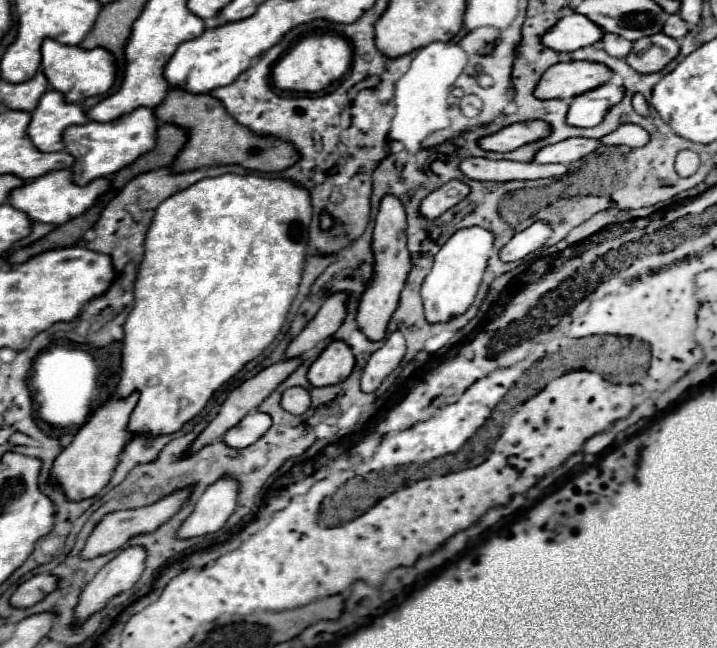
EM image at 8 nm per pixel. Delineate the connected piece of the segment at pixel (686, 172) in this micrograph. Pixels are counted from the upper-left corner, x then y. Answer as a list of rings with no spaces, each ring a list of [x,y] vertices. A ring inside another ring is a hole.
[[[683,150],[681,154],[677,154],[675,170],[677,170],[677,174],[679,174],[681,178],[689,178],[689,176],[693,176],[693,174],[697,172],[699,164],[701,164],[701,162],[699,162],[699,156],[697,156],[695,152]]]

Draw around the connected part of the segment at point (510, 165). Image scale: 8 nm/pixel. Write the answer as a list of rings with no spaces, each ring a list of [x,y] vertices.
[[[467,158],[459,164],[459,170],[471,180],[539,180],[567,174],[565,164],[537,164],[537,162],[511,162],[511,160],[489,160],[489,158]]]

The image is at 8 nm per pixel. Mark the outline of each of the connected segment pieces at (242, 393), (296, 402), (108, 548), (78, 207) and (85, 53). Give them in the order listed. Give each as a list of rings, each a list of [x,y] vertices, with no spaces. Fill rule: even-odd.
[[[293,358],[293,360],[281,360],[281,362],[277,362],[277,364],[273,364],[273,366],[269,366],[269,368],[265,368],[265,370],[261,370],[259,374],[255,374],[253,378],[249,378],[249,380],[245,380],[241,386],[237,386],[235,390],[231,390],[229,392],[229,396],[225,398],[225,402],[223,402],[223,406],[221,406],[221,410],[219,410],[219,414],[207,424],[207,428],[195,438],[195,442],[183,452],[183,456],[193,456],[193,454],[197,454],[201,448],[205,448],[205,446],[209,446],[209,444],[213,444],[213,442],[217,442],[229,428],[233,428],[237,422],[241,422],[241,418],[247,414],[247,412],[251,412],[251,410],[255,410],[297,366],[301,364],[301,360],[299,358]]]
[[[287,388],[281,394],[281,408],[289,414],[303,414],[309,408],[309,392],[305,388]]]
[[[181,490],[181,494],[169,494],[169,498],[163,498],[161,502],[155,502],[155,504],[149,504],[149,506],[143,506],[143,508],[117,510],[117,512],[105,514],[105,516],[97,522],[97,526],[93,528],[91,536],[87,538],[87,544],[85,544],[85,548],[81,550],[81,558],[89,560],[89,558],[97,558],[97,556],[101,556],[101,554],[119,550],[121,546],[127,544],[129,538],[133,538],[133,536],[137,536],[137,534],[143,534],[143,532],[149,532],[149,530],[157,530],[157,526],[165,524],[165,522],[181,508],[181,502],[185,502],[185,498],[189,498],[189,490]]]
[[[53,170],[53,172],[47,172],[35,180],[25,182],[23,186],[15,188],[9,194],[9,204],[13,208],[25,212],[27,218],[33,222],[59,226],[71,218],[81,216],[89,206],[93,206],[93,202],[97,202],[97,198],[101,194],[105,194],[105,190],[109,190],[109,180],[105,180],[105,178],[97,178],[85,186],[73,186],[71,170]]]
[[[47,38],[41,44],[41,68],[53,90],[65,96],[65,102],[81,102],[83,98],[105,94],[115,82],[115,60],[105,48],[83,50],[81,46],[65,46]]]

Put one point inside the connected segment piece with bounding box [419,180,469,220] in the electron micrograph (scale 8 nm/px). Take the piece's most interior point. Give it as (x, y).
(432, 206)

